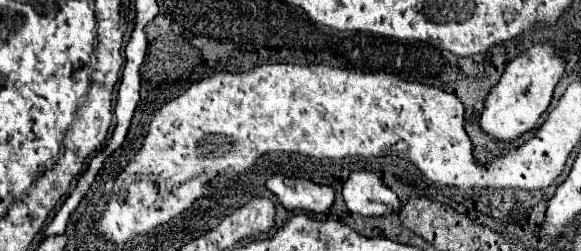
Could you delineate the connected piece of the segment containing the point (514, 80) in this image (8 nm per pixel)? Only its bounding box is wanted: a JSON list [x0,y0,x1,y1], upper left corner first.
[480,44,564,142]

